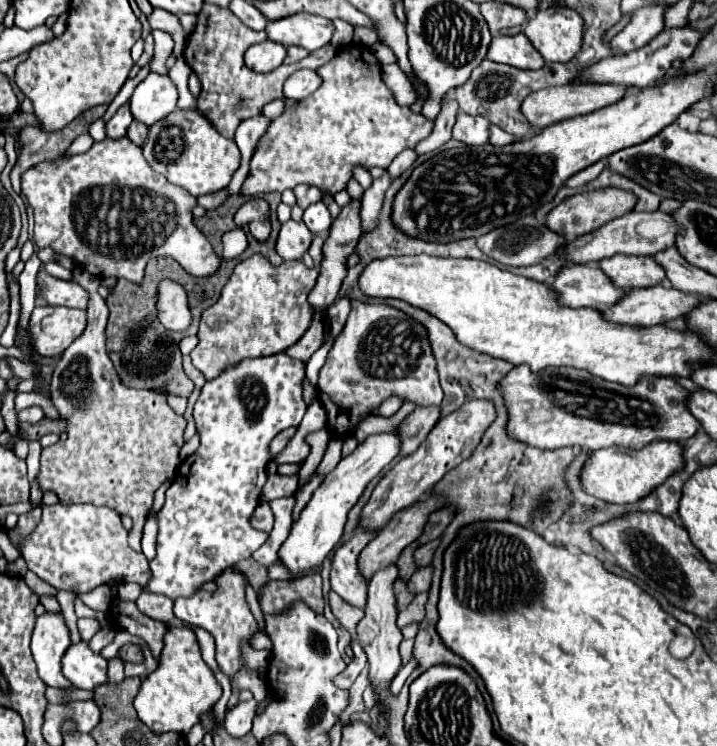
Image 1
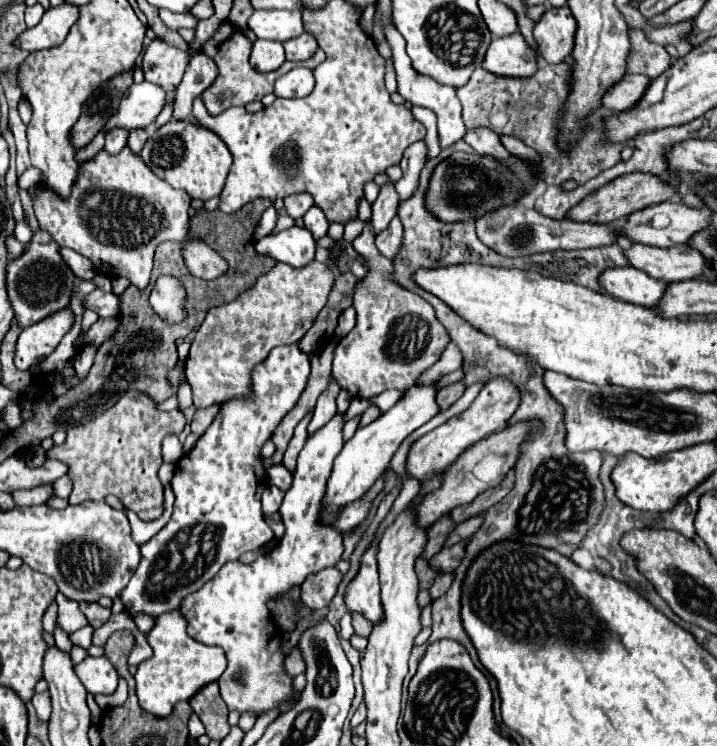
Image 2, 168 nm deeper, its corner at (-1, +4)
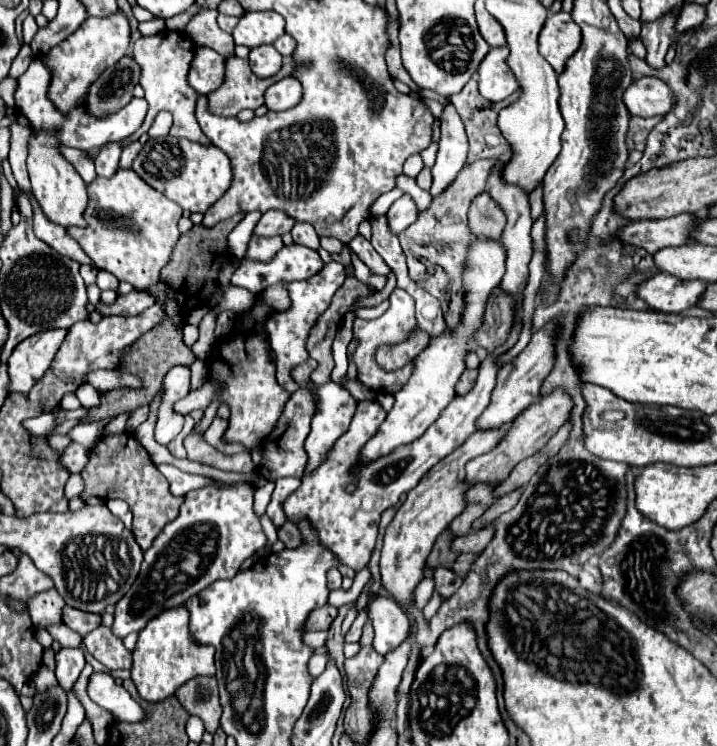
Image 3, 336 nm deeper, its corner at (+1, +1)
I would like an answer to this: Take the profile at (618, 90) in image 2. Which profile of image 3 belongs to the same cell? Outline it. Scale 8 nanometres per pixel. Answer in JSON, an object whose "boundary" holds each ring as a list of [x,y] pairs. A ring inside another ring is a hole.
{"boundary":[[[641,77],[625,91],[625,105],[629,113],[637,117],[663,117],[675,107],[675,95],[665,81],[657,77]]]}

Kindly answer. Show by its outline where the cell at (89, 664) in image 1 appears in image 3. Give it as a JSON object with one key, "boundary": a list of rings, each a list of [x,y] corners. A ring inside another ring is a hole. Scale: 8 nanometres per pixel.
{"boundary":[[[93,673],[89,681],[89,697],[103,709],[107,709],[115,721],[139,723],[147,719],[143,707],[125,691],[123,685],[117,685],[109,673]]]}

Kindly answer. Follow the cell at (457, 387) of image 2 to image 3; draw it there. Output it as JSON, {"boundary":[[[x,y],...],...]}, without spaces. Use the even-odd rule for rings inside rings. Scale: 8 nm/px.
{"boundary":[[[467,369],[457,383],[457,395],[465,395],[467,391],[471,391],[475,385],[475,379],[477,379],[477,369]]]}

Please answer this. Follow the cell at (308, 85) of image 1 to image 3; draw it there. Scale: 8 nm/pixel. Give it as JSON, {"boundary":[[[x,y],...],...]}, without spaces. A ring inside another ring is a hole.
{"boundary":[[[285,77],[265,91],[265,105],[269,111],[291,109],[301,101],[301,95],[301,83],[297,83],[293,77]]]}

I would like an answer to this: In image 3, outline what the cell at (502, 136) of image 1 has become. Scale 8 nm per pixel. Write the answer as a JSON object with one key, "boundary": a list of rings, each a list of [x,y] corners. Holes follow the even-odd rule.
{"boundary":[[[541,187],[533,191],[533,195],[529,195],[529,205],[531,205],[531,217],[533,221],[539,219],[539,215],[543,213],[543,191]]]}

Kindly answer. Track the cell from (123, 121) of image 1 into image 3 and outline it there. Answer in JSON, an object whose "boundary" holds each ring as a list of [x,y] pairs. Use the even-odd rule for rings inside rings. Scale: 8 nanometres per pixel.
{"boundary":[[[107,143],[105,147],[101,147],[97,159],[95,159],[95,169],[97,169],[97,177],[109,179],[115,175],[115,171],[119,169],[119,155],[121,155],[121,145],[119,143]]]}

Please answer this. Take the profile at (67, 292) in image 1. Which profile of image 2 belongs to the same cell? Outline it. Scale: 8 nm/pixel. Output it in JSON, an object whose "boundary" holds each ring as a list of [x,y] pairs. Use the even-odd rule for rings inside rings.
{"boundary":[[[97,288],[95,292],[91,292],[83,298],[83,308],[97,312],[101,318],[117,316],[119,314],[119,296],[115,296],[113,292],[107,294]]]}

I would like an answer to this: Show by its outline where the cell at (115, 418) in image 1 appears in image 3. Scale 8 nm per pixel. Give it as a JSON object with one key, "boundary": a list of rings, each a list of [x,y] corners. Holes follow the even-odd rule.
{"boundary":[[[129,433],[103,437],[91,449],[89,463],[81,475],[85,479],[85,491],[81,493],[81,499],[99,497],[107,501],[119,497],[129,503],[129,509],[133,511],[133,535],[143,551],[153,545],[153,539],[161,533],[165,523],[179,515],[181,501],[185,501],[185,497],[175,497],[169,493],[167,479],[157,471],[145,447],[137,439],[129,441]]]}

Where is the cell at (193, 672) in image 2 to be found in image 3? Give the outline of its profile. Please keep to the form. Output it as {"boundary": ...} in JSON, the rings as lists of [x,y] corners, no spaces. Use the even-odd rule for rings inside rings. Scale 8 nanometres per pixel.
{"boundary":[[[175,607],[173,611],[161,611],[157,619],[151,619],[145,629],[139,631],[139,639],[133,651],[131,679],[145,701],[163,701],[189,679],[197,675],[215,675],[213,657],[213,647],[197,643],[189,633],[187,607]]]}

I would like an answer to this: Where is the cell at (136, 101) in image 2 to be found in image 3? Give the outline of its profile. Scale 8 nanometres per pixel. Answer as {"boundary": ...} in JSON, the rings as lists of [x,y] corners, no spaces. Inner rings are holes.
{"boundary":[[[35,55],[29,69],[19,77],[19,85],[17,85],[17,93],[15,93],[15,107],[19,109],[21,115],[25,115],[29,119],[33,131],[41,129],[41,131],[47,131],[51,135],[57,135],[59,143],[63,143],[67,147],[87,151],[91,147],[101,147],[105,143],[113,143],[113,141],[119,143],[119,141],[127,139],[129,135],[133,135],[145,119],[145,113],[147,113],[147,101],[145,99],[135,99],[129,105],[125,105],[117,115],[105,115],[99,119],[89,115],[85,105],[77,105],[69,113],[61,113],[51,103],[51,99],[47,97],[49,83],[51,83],[51,69],[45,63],[43,55]]]}

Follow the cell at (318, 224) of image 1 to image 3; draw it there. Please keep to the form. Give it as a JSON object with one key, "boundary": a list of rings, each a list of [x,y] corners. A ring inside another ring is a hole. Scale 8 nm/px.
{"boundary":[[[295,223],[291,229],[291,237],[293,237],[293,243],[297,243],[297,245],[305,245],[309,249],[319,249],[319,237],[309,223]]]}

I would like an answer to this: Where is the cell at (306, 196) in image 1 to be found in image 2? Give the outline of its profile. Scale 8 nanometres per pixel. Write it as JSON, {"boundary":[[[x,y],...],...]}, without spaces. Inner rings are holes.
{"boundary":[[[297,192],[297,194],[291,194],[291,196],[285,198],[287,214],[293,216],[295,220],[297,220],[299,216],[303,216],[311,206],[313,206],[313,200],[311,200],[311,196],[307,196],[305,192]]]}

